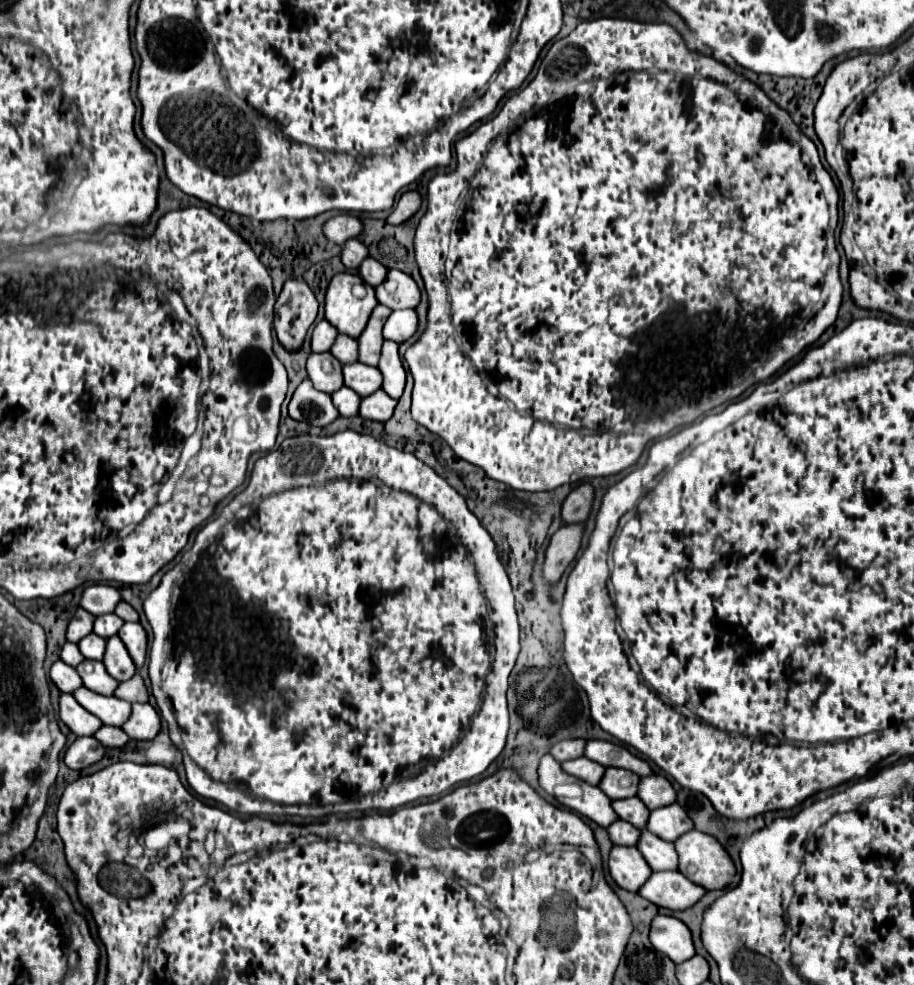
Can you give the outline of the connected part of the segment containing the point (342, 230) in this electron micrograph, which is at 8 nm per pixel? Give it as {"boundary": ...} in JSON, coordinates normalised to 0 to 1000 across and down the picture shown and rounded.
{"boundary":[[[371,217],[353,227],[353,240],[364,248],[375,248],[382,242],[391,242],[395,236],[395,223],[382,217]]]}

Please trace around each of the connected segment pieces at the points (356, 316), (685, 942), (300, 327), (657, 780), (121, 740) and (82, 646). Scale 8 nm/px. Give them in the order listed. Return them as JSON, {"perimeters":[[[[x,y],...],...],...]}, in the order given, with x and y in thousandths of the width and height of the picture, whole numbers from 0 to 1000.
{"perimeters":[[[[373,276],[362,282],[356,296],[356,323],[373,339],[384,343],[391,343],[397,337],[399,325],[404,325],[404,317],[412,311],[408,290],[402,290],[399,303],[388,303],[384,298],[388,286],[395,286],[391,278]]],[[[719,928],[712,936],[710,954],[721,966],[730,969],[739,979],[745,979],[760,969],[754,942],[736,930]]],[[[316,282],[301,307],[301,337],[314,355],[325,355],[347,321],[349,307],[334,284]]],[[[717,786],[701,790],[697,808],[706,814],[706,818],[710,822],[712,820],[723,820],[728,816],[736,816],[739,814],[739,802],[732,796],[732,792],[725,790],[725,788],[717,788]]],[[[111,737],[106,743],[104,743],[104,749],[117,757],[117,759],[128,759],[128,757],[137,757],[141,747],[128,739],[128,737]]],[[[97,644],[86,652],[86,660],[93,668],[97,670],[113,670],[113,662],[115,662],[115,648],[106,646],[106,644]]]]}

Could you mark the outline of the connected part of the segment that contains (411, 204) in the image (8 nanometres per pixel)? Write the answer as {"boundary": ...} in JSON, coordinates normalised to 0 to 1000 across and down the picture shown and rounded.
{"boundary":[[[443,195],[443,197],[437,201],[432,213],[426,217],[423,225],[426,225],[426,227],[439,227],[439,225],[443,225],[445,221],[450,221],[450,219],[458,213],[458,209],[461,209],[461,199],[458,199],[456,195]]]}

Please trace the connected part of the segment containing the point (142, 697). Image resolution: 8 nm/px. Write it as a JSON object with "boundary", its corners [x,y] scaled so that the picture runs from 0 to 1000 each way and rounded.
{"boundary":[[[148,684],[146,688],[132,692],[126,701],[126,707],[132,709],[132,711],[139,711],[139,713],[161,713],[161,698],[154,690],[152,684]]]}

